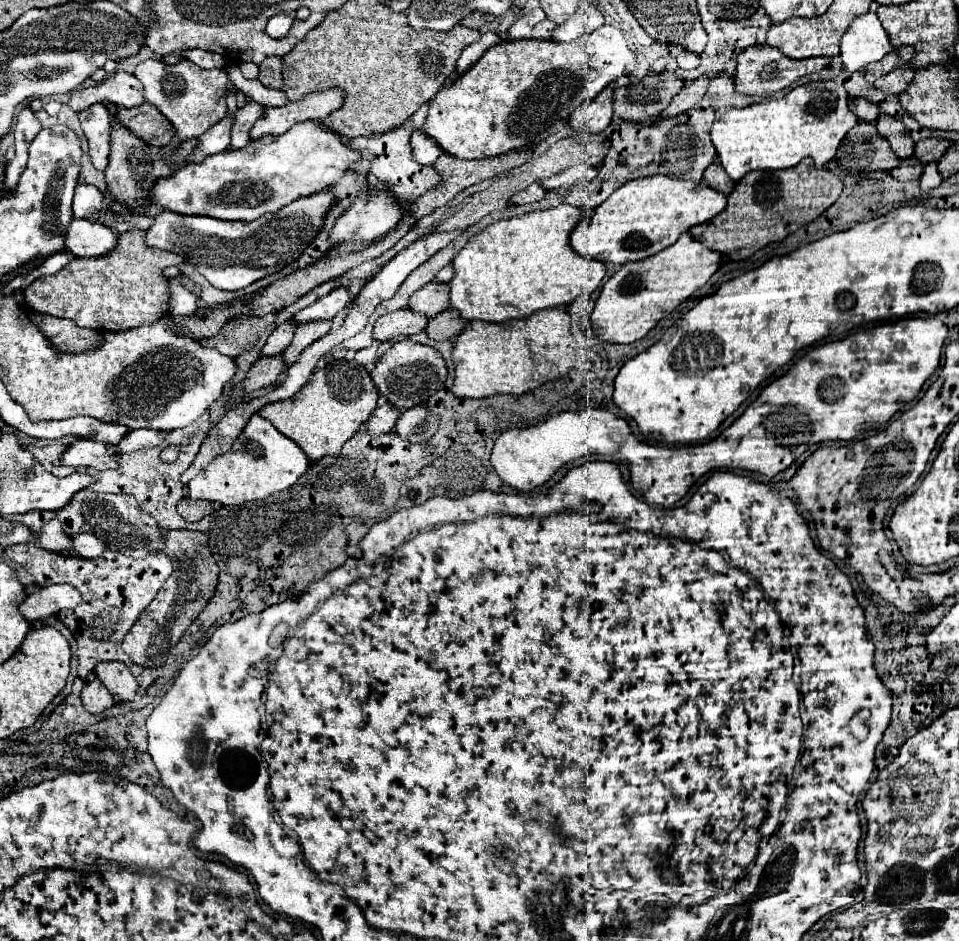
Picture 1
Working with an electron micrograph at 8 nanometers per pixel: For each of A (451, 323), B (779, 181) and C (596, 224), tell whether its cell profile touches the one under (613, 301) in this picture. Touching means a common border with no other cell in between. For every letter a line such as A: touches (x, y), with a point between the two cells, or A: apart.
A: apart
B: touches (705, 246)
C: touches (654, 254)

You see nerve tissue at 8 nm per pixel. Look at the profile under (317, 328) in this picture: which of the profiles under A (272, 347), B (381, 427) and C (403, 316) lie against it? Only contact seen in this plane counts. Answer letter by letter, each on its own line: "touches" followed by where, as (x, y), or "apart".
A: touches (291, 340)
B: apart
C: apart

